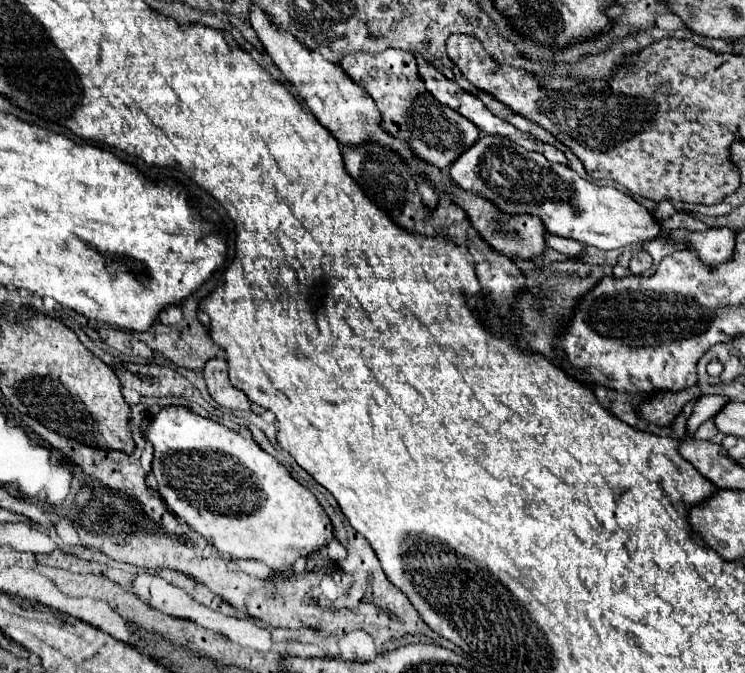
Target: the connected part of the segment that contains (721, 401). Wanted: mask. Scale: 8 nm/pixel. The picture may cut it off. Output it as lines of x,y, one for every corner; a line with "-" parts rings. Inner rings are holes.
703,395
698,398
689,418
689,430
697,430
699,424
713,418
728,401
721,395

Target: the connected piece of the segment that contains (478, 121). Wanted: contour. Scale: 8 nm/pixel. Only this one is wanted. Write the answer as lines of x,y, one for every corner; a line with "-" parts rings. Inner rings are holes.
417,56
417,62
419,62
419,74
421,74
421,78
423,78
423,82
425,82
425,86
427,86
427,90
443,104
443,106
449,106
449,108
453,108
455,112
459,112
461,116
465,116
467,120
471,120
477,128
481,128
483,132
487,132
487,134
499,134
499,136
507,136
509,140
515,140
515,144
519,144
519,146
523,146
523,148
527,148
527,150
535,150
535,152
539,152
539,154
543,154
547,160
551,160
551,162
555,162
555,164
567,164
567,156
561,152
561,150
557,150
555,146
551,146
551,144
545,144
545,142
541,142
541,140
535,140
531,134
527,134
527,132
521,132
519,128
515,128
513,124
509,124
509,122
505,122
505,120
501,120
501,118
497,118
497,116
493,116
487,108
485,108
485,104
477,98
477,96
473,96
473,94
469,94
467,90
463,90
459,84
455,84
455,82
451,82
449,78
445,78
437,68
433,68
431,64
427,64
421,56

